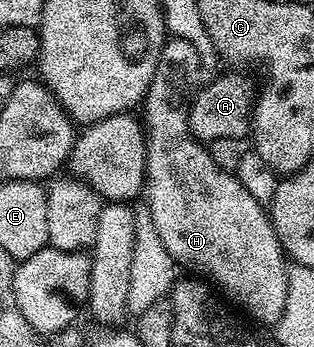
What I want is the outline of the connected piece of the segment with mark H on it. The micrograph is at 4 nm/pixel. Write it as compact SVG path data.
M168 39L141 105L141 112L147 115L145 203L153 218L153 226L157 226L157 234L161 234L161 242L165 242L165 250L169 250L180 269L188 268L191 271L188 273L210 282L232 305L240 304L257 323L275 326L281 314L285 314L285 298L289 298L289 260L279 245L279 236L273 230L264 201L253 198L234 172L221 170L206 147L189 130L189 110L201 84L199 75L201 69L197 50L184 40Z

